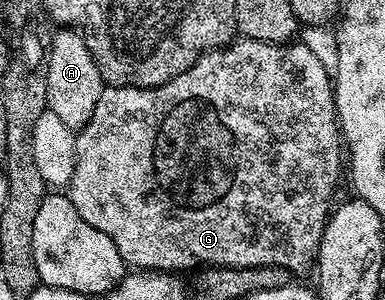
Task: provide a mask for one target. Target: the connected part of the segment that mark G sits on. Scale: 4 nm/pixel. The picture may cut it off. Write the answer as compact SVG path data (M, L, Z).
M239 37L220 50L203 54L192 68L159 86L107 85L103 88L100 100L96 100L96 109L92 111L92 120L77 131L74 139L74 171L70 177L68 197L72 204L76 204L76 212L80 212L92 228L100 228L100 232L116 244L116 252L120 252L127 267L142 272L182 272L178 270L190 270L193 266L227 266L237 270L282 266L291 275L298 276L315 265L326 219L335 201L334 185L338 182L341 166L343 169L344 142L340 137L338 113L334 107L332 74L304 45L277 46L271 42Z

